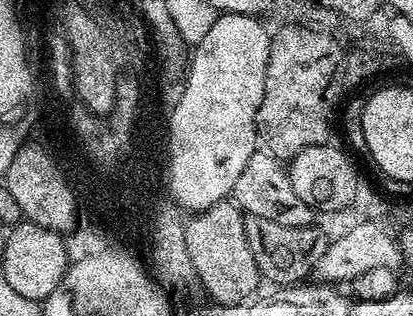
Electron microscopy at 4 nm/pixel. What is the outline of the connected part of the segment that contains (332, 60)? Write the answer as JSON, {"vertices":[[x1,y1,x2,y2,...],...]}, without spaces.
{"vertices":[[284,23,271,37,265,94,255,119,258,135,272,156,289,162,309,146,328,143,339,91,345,88,345,48,319,26]]}

